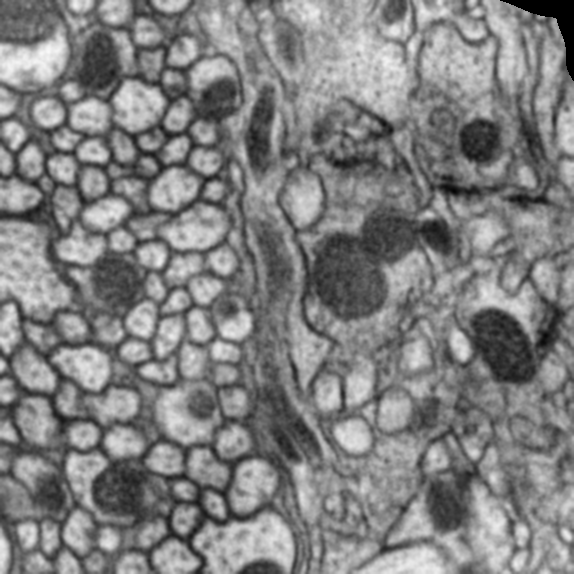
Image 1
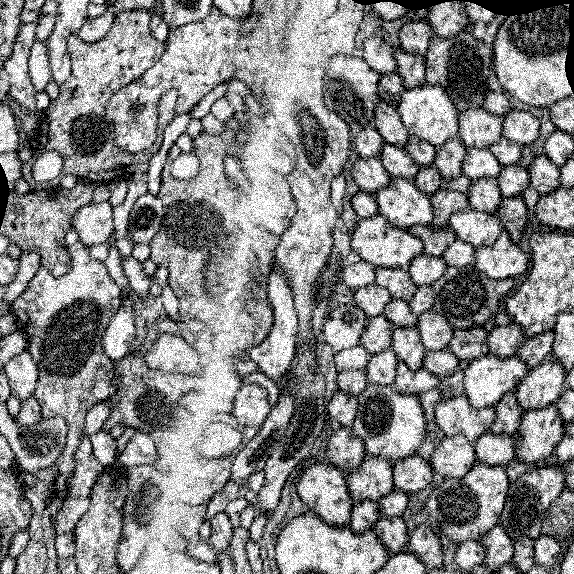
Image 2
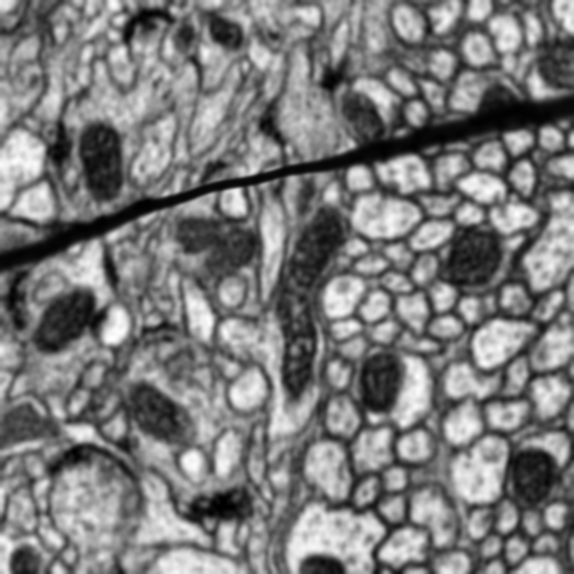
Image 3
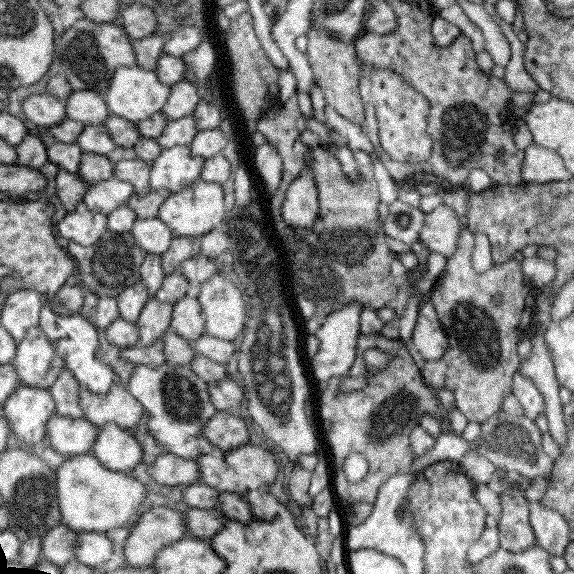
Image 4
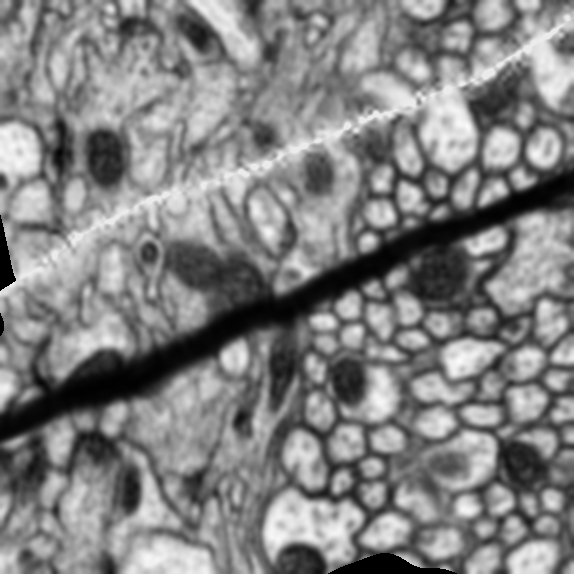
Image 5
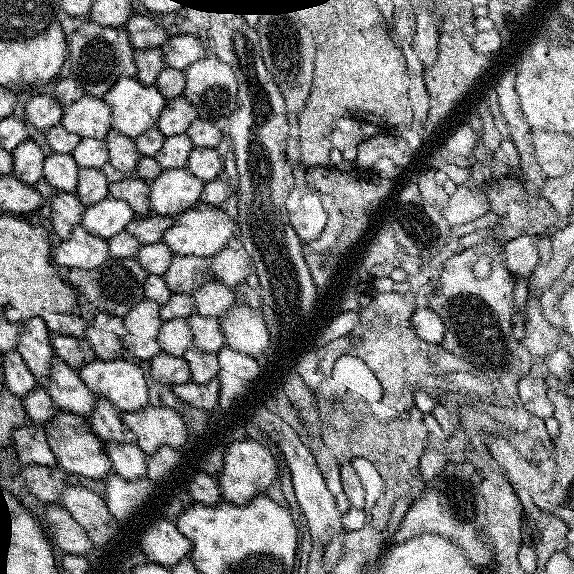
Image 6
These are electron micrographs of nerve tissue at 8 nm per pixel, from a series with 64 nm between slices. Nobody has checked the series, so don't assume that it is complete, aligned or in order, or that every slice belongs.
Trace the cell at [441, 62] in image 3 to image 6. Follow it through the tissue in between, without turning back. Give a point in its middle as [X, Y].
[146, 33]

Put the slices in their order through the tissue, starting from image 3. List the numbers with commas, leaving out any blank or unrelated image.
3, 4, 5, 2, 1, 6

